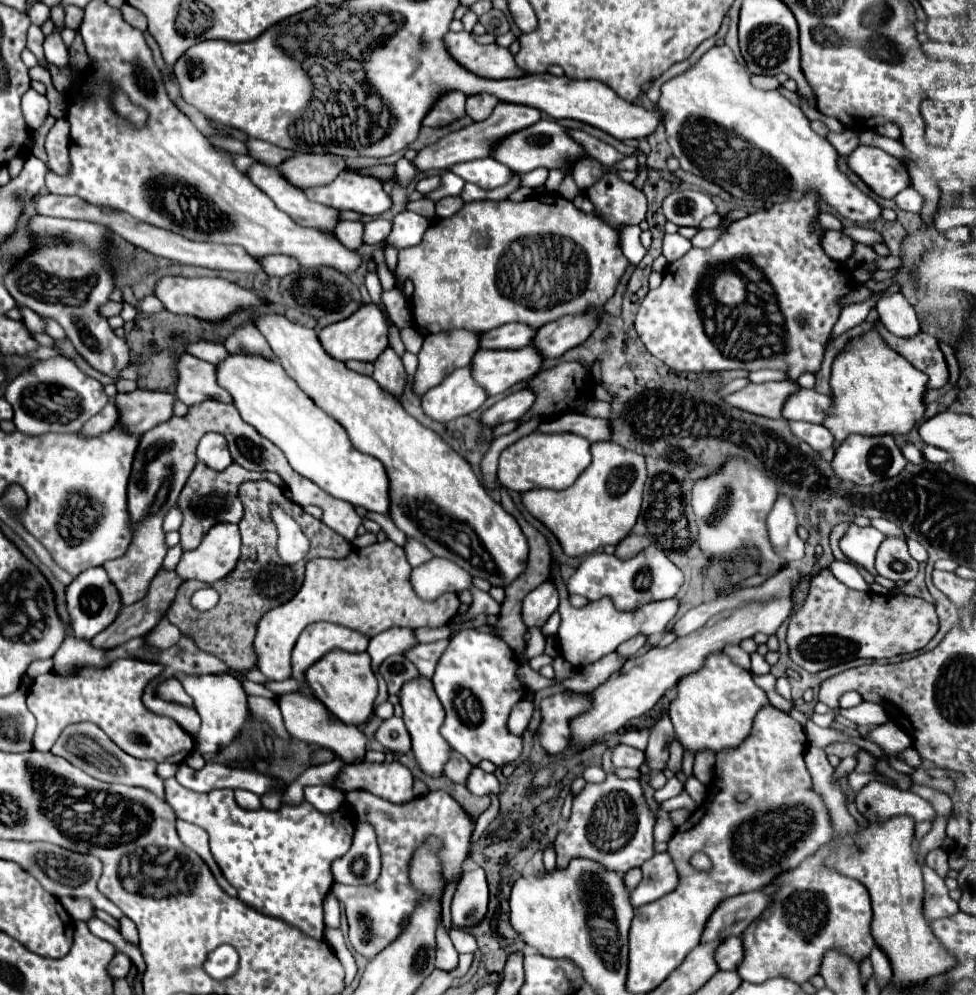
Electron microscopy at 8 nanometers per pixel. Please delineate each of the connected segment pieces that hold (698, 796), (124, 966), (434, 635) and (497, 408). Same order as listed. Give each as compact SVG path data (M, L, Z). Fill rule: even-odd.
M689 777L689 779L687 779L685 791L691 795L691 799L693 799L697 805L701 805L701 803L705 801L705 797L707 797L707 789L705 789L695 777Z
M117 953L113 957L113 961L109 963L109 975L111 977L127 977L129 969L131 969L131 959L125 953Z
M443 625L443 627L421 627L415 631L417 639L421 643L431 643L431 641L439 641L439 639L449 639L451 637L451 627Z
M519 389L485 409L479 417L479 423L485 427L495 427L505 421L517 421L525 411L529 411L533 401L535 393L531 393L529 389Z

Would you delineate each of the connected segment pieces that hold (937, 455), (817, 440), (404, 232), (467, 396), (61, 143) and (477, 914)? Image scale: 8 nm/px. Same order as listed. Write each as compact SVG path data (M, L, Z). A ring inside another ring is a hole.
M929 445L923 447L923 455L931 463L945 463L945 461L949 461L949 453L945 453L945 451L937 449L937 447L929 447Z
M787 421L789 429L795 437L803 439L807 445L811 445L815 451L827 449L833 443L833 435L823 425L813 425L805 421Z
M403 211L393 219L393 231L387 237L387 245L395 245L399 249L403 247L411 247L417 245L423 237L423 233L429 227L429 219L415 215L411 211Z
M461 367L423 395L423 409L435 421L451 421L477 411L487 397L487 391L473 379L471 367Z
M65 117L57 119L51 127L45 149L49 155L49 169L57 175L65 175L69 171L69 121Z
M465 871L451 901L451 923L459 929L479 925L487 913L487 903L489 889L485 881L485 871Z

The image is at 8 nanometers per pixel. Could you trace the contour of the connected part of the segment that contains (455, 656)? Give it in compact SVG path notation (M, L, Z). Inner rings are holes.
M473 629L459 631L437 665L433 687L443 709L447 711L441 735L471 765L487 759L497 767L503 767L521 755L523 739L507 731L509 711L523 699L523 685L515 675L517 667L519 663L515 653L507 643Z

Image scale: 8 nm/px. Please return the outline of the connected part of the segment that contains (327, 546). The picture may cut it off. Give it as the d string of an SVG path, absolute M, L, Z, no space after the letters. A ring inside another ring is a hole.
M255 481L255 483L241 485L241 501L245 505L245 515L239 523L241 537L243 537L243 553L241 553L241 561L237 563L233 573L229 577L217 581L217 585L213 585L213 589L221 597L219 603L209 611L197 611L191 605L191 595L197 589L203 589L207 585L201 581L185 581L181 585L181 589L177 591L177 601L173 601L173 609L169 609L169 613L167 613L167 619L175 627L179 627L183 633L193 635L193 639L197 641L197 645L203 651L223 657L223 661L235 671L251 669L257 663L257 655L253 649L257 623L267 611L287 603L289 599L293 599L297 595L297 591L303 585L305 563L315 557L347 557L351 553L351 543L345 537L341 537L339 533L329 529L323 521L305 513L303 507L299 507L297 503L293 503L291 499L287 499L283 495L281 487L277 487L269 481ZM273 503L277 503L301 527L301 531L305 531L307 539L311 541L309 553L305 555L303 561L299 561L295 565L283 563L277 553L277 529L271 519Z

